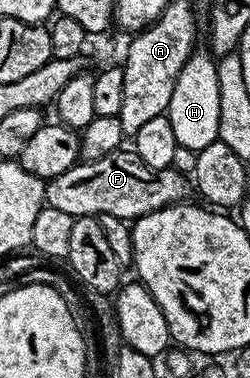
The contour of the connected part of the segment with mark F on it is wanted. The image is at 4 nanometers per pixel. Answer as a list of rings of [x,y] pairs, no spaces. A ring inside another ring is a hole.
[[[121,148],[114,151],[113,154],[107,154],[93,162],[78,161],[69,170],[46,182],[44,196],[47,205],[59,208],[62,212],[70,212],[70,216],[74,219],[109,214],[125,220],[135,220],[150,212],[158,212],[167,206],[183,203],[187,199],[184,197],[187,196],[188,190],[190,194],[189,179],[185,175],[184,178],[176,171],[176,168],[155,170],[146,164],[142,164],[142,160],[131,149]]]

